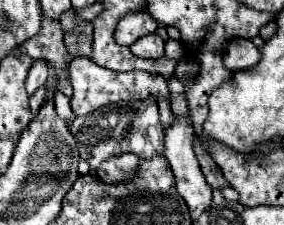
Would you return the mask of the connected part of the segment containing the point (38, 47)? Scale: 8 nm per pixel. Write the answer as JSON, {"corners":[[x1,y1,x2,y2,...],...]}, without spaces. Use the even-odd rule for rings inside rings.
{"corners":[[49,17,41,19,39,33,29,37,23,43,23,49,27,53,31,53,33,59,49,61,55,67,57,75,61,75,63,69,71,61,71,57,69,57,69,53,65,49,65,43,63,43,63,29,61,29,61,25,59,25,59,21,49,19]]}

